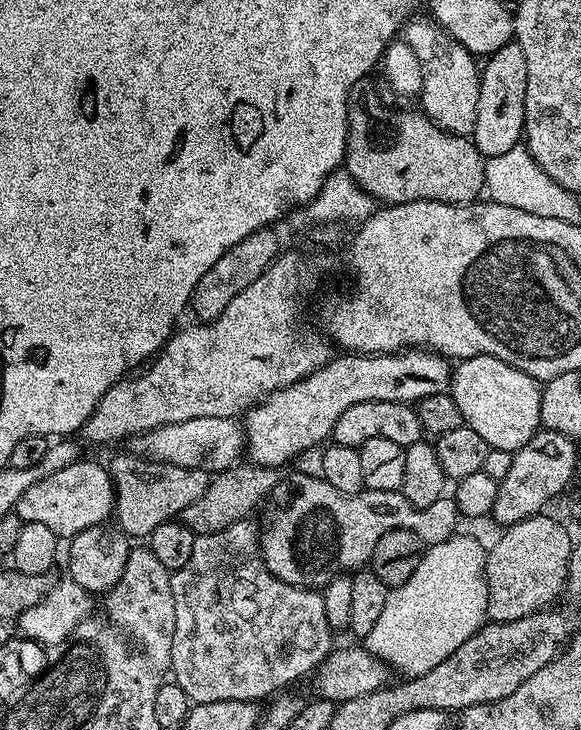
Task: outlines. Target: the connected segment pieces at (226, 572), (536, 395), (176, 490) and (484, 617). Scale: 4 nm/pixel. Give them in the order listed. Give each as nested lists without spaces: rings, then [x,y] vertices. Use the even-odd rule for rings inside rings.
[[[247,518],[236,521],[233,525],[226,526],[225,529],[218,530],[214,534],[197,536],[189,561],[180,567],[178,571],[172,573],[171,594],[174,596],[175,628],[169,667],[171,675],[174,674],[172,676],[173,681],[181,686],[182,690],[186,690],[189,701],[193,703],[205,704],[206,702],[230,702],[231,700],[234,702],[246,702],[247,700],[253,702],[267,701],[273,694],[292,686],[295,680],[302,679],[307,672],[308,675],[315,673],[323,660],[328,657],[328,653],[333,651],[334,648],[334,643],[332,644],[334,630],[326,618],[323,595],[319,591],[310,588],[290,586],[286,582],[279,580],[271,572],[264,562],[258,528],[256,532],[256,528],[251,522],[252,520]]]
[[[471,356],[452,368],[450,395],[458,402],[466,427],[482,434],[489,448],[517,452],[541,427],[541,381],[493,356]]]
[[[116,456],[110,463],[112,485],[116,491],[114,520],[121,532],[129,538],[141,536],[147,538],[153,530],[168,520],[179,517],[186,506],[198,502],[206,490],[210,476],[202,470],[194,470],[186,466],[159,464],[146,460],[143,456]]]
[[[452,536],[449,540],[440,540],[436,545],[425,547],[422,562],[418,570],[410,574],[402,586],[391,589],[386,598],[386,606],[374,630],[366,637],[368,651],[379,656],[385,664],[401,672],[401,677],[411,678],[434,670],[438,662],[446,662],[466,638],[470,638],[488,620],[488,583],[484,577],[486,559],[485,545],[480,545],[472,536]]]

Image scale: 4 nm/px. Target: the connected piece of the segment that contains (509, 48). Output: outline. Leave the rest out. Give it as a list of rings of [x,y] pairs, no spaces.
[[[518,43],[502,46],[487,57],[480,73],[480,93],[476,120],[470,133],[476,148],[485,158],[506,154],[521,143],[524,131],[524,103],[526,102],[526,54]]]

